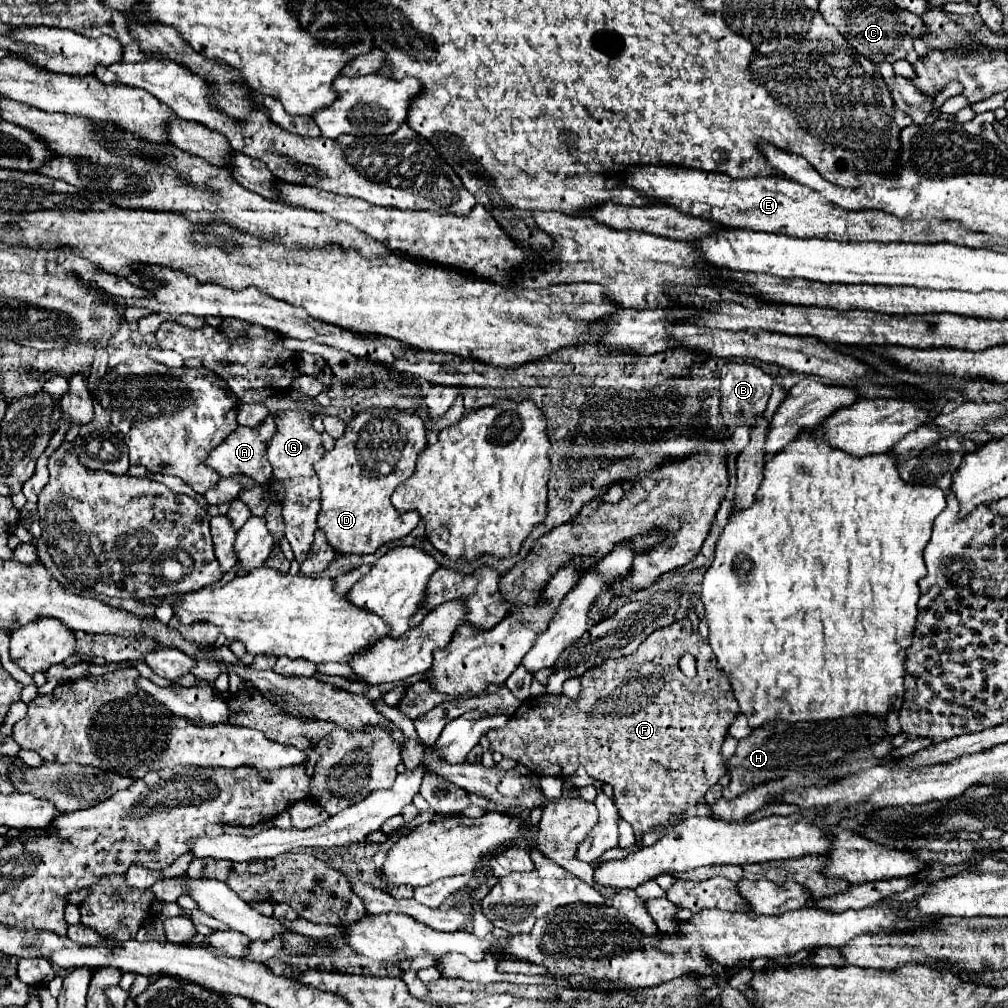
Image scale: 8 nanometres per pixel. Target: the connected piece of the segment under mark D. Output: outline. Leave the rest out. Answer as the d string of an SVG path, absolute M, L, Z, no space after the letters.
M364 409L348 423L332 451L326 451L314 469L320 477L322 509L318 527L340 553L374 553L380 545L406 537L420 521L418 511L400 513L390 503L394 489L416 467L418 453L426 447L424 421L408 409Z

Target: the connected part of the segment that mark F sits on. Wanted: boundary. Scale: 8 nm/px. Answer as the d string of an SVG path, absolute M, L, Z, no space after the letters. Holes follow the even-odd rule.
M684 619L646 637L640 649L632 655L610 659L588 669L582 675L582 691L578 699L550 693L528 697L504 729L488 733L488 741L492 751L500 751L504 757L514 759L540 777L568 779L576 773L578 765L582 765L590 777L612 785L614 795L620 795L620 799L616 799L620 817L628 821L634 831L646 833L652 825L664 825L668 817L680 815L690 805L700 803L706 791L720 781L726 773L720 747L736 713L738 701L730 689L726 673L718 671L710 645L692 631L690 619ZM684 653L696 657L698 673L692 679L686 677L678 665Z

